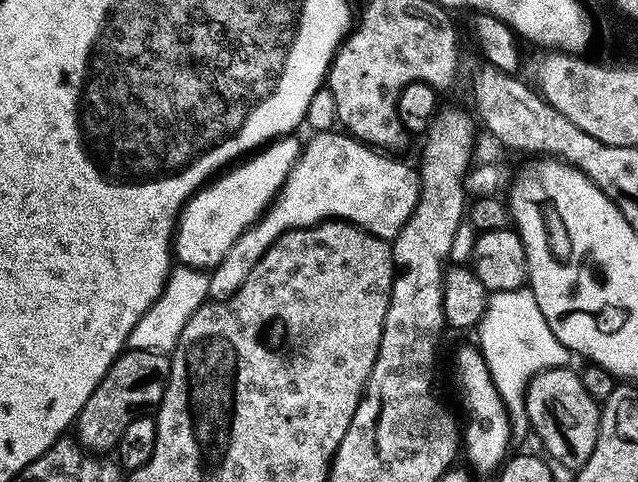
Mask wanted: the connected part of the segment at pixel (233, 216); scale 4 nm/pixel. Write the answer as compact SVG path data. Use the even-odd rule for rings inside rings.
M291 134L271 140L269 144L259 148L257 152L247 155L241 162L227 167L221 174L203 184L182 205L182 211L178 214L178 226L174 229L172 245L173 255L179 265L188 268L213 270L224 258L224 254L228 254L228 250L232 250L232 242L236 242L236 238L240 238L240 234L244 230L251 228L262 217L262 213L270 207L270 203L274 201L274 197L284 186L288 174L294 169L300 151L300 140L298 144L296 137L297 135Z

